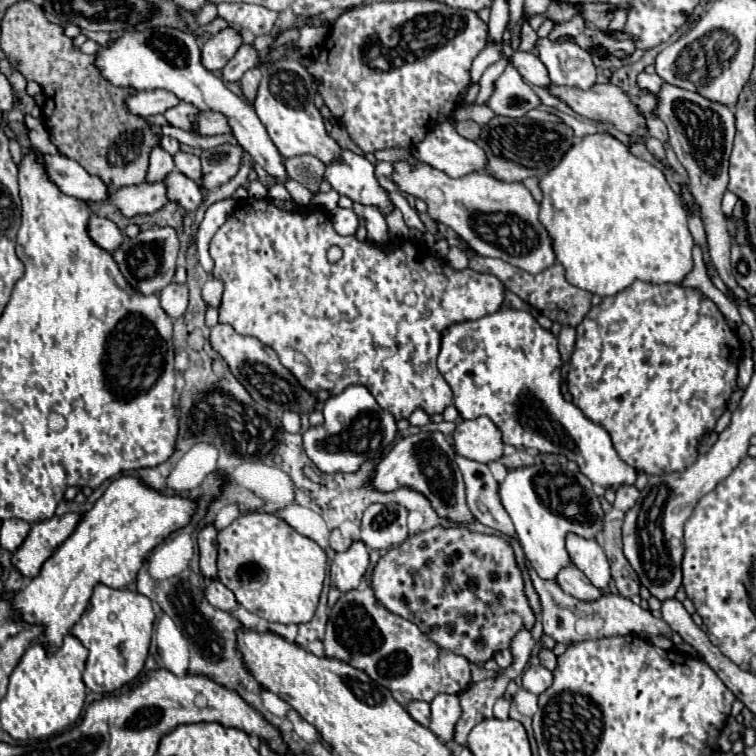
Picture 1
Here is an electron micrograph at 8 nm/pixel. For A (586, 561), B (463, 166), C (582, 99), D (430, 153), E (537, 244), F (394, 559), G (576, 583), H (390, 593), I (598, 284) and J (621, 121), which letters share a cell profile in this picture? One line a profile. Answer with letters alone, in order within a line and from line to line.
A
B D
C J
E
F H
G
I

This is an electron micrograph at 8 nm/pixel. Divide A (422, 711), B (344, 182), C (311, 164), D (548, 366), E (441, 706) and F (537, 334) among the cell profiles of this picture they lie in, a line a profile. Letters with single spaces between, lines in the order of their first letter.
A
B
C
D F
E

